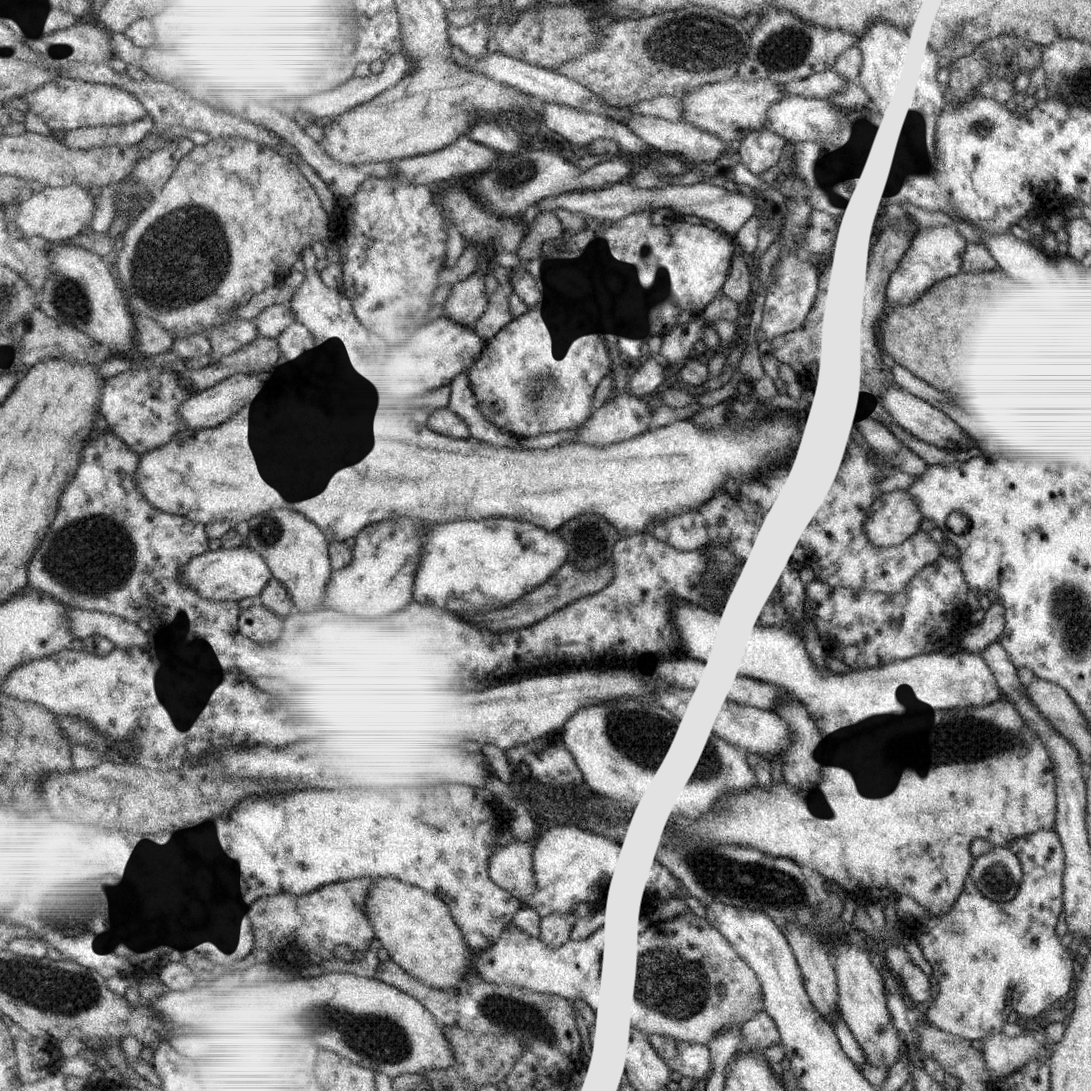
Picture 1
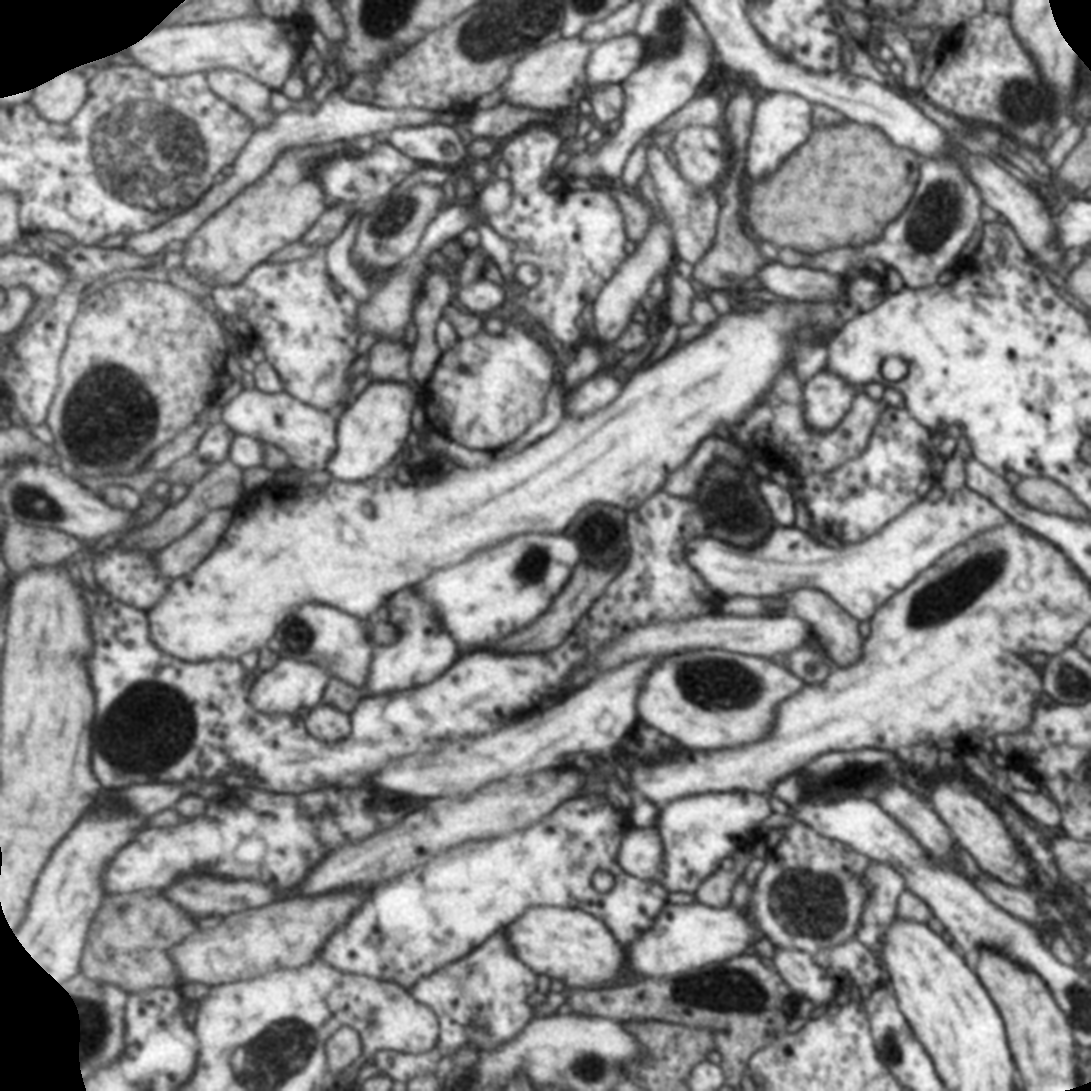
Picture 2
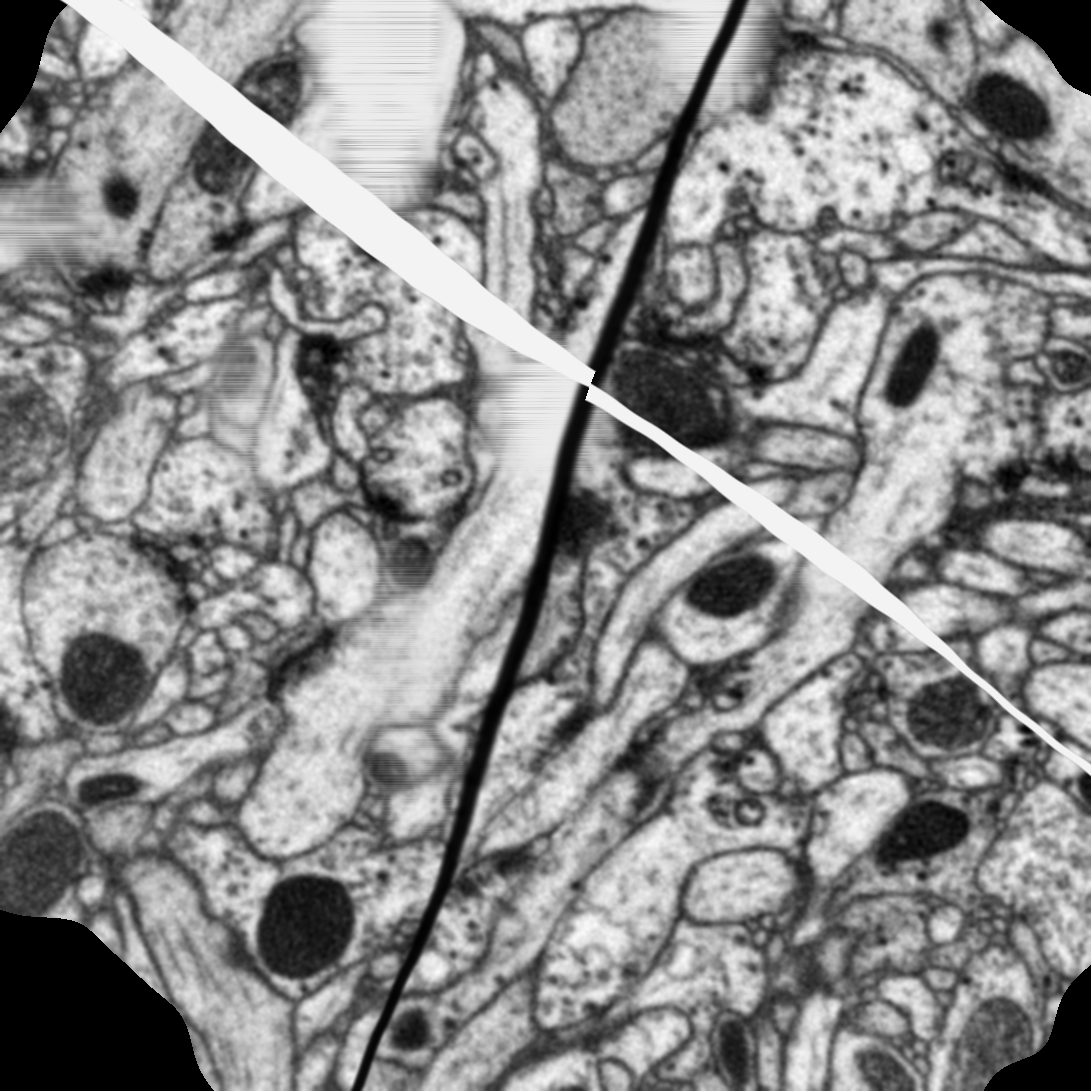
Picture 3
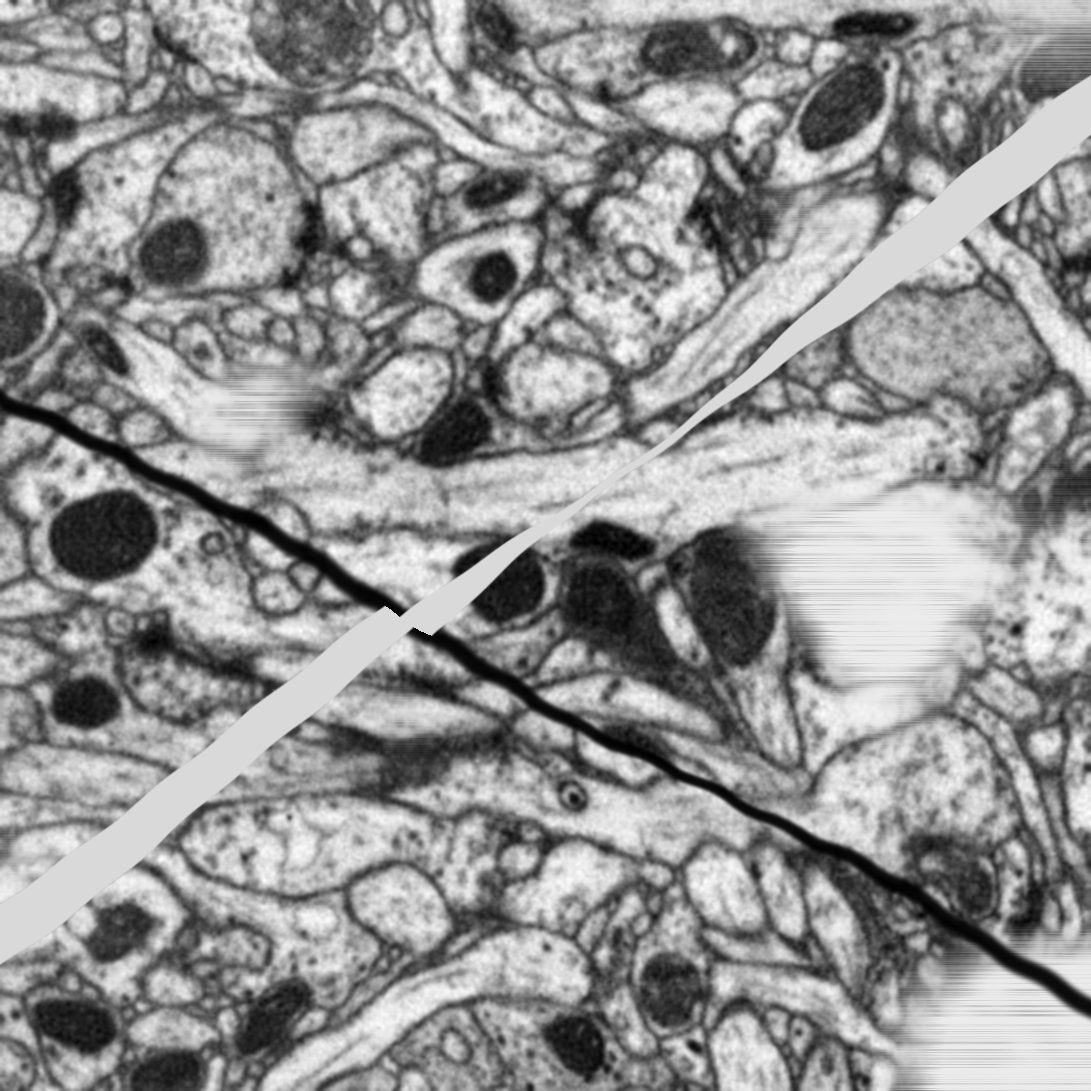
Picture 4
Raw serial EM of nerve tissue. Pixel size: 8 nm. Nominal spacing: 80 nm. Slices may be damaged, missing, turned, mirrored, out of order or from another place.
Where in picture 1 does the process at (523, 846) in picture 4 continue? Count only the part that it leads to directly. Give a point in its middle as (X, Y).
(513, 867)

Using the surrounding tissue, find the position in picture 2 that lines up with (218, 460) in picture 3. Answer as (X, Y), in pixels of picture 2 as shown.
(317, 290)

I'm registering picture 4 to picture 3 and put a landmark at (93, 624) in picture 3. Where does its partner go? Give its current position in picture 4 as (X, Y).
(215, 215)

